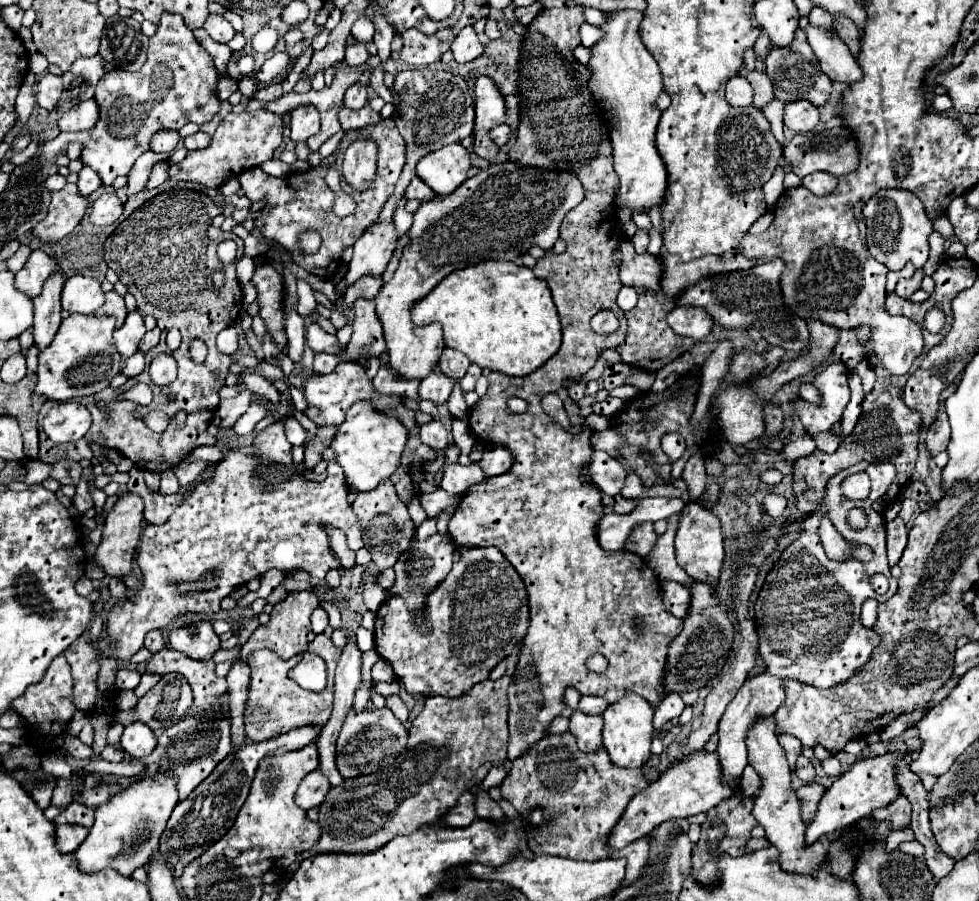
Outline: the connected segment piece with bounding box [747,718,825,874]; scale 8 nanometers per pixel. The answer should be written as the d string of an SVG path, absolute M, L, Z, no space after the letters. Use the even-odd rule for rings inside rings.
M765 718L765 722L757 722L753 730L747 734L748 763L763 780L761 792L755 798L753 816L765 828L767 840L779 848L779 864L787 872L807 872L815 874L821 866L821 854L825 854L825 846L817 842L817 846L805 846L805 822L799 816L799 802L791 790L791 770L785 760L785 750L777 742L775 722L773 718Z

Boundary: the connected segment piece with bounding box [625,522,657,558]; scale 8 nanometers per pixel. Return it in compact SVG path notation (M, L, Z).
M645 522L641 524L635 532L633 532L633 538L629 538L629 546L625 546L629 552L635 552L639 556L647 556L653 548L653 544L657 542L657 534L653 530L653 524L651 522Z

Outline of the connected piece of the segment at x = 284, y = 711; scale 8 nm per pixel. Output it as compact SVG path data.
M317 634L313 642L309 642L309 652L319 654L327 664L327 688L323 692L307 692L289 680L287 672L301 660L301 654L293 656L291 660L283 662L271 650L257 650L249 656L247 664L251 668L251 684L249 684L249 698L245 706L245 734L253 740L267 740L279 734L285 734L297 726L323 726L329 720L331 706L333 706L333 674L341 656L341 650L333 646L327 634Z

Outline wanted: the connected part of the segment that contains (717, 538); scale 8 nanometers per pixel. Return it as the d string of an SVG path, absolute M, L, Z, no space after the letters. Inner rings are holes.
M687 504L681 514L679 530L675 536L675 552L677 552L677 564L693 578L715 584L719 580L725 550L723 550L723 534L721 534L721 522L713 514L713 510L705 504Z

